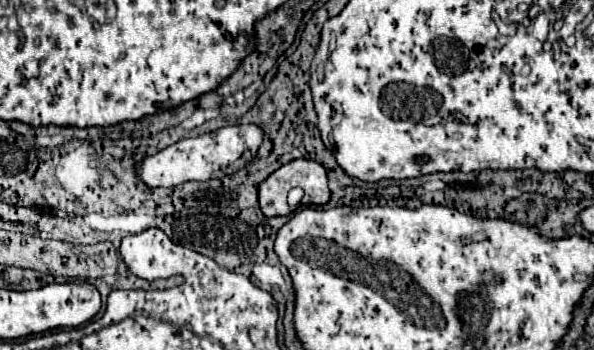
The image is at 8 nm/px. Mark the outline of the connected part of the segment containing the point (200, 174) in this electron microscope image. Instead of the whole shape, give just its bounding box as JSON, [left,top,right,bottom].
[135,124,263,188]

